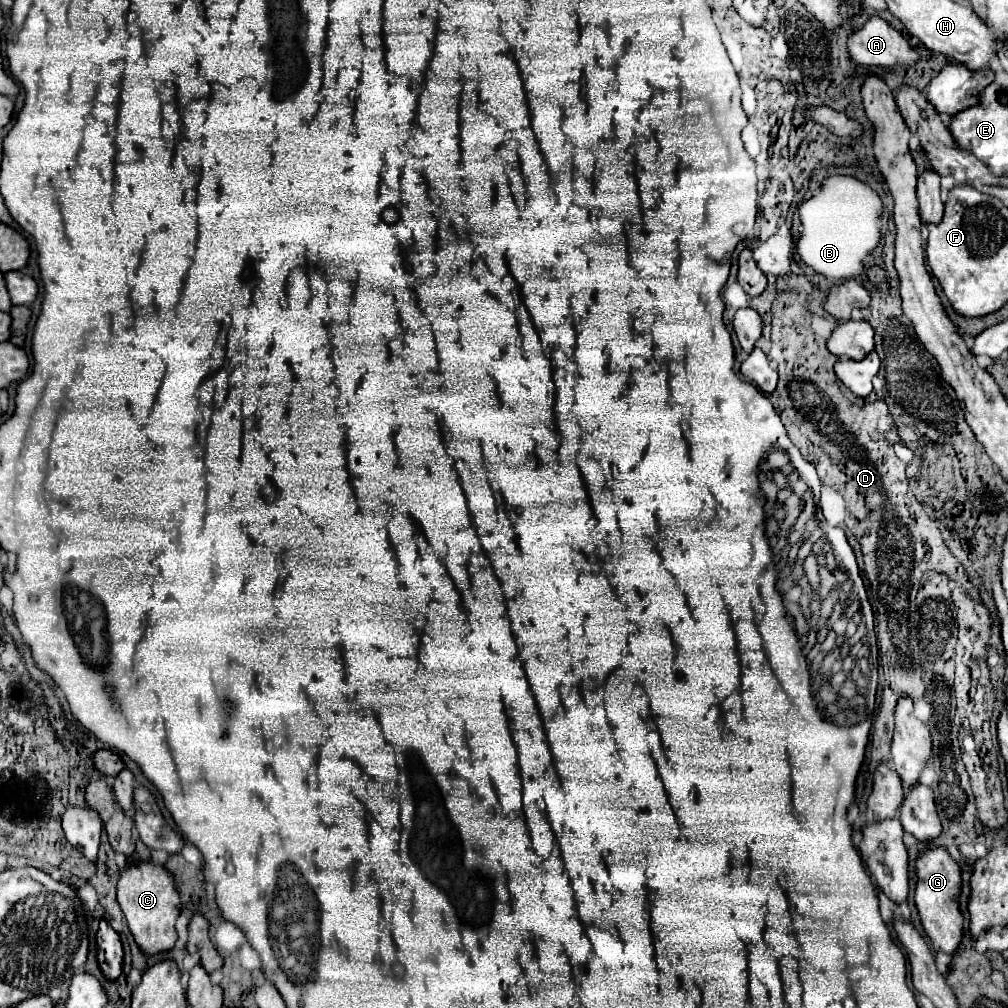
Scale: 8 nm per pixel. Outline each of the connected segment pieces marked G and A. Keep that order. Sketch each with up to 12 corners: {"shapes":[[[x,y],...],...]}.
{"shapes":[[[946,848],[916,858],[916,908],[932,946],[962,940],[960,866]],[[878,16],[848,38],[862,66],[918,60],[904,36]]]}

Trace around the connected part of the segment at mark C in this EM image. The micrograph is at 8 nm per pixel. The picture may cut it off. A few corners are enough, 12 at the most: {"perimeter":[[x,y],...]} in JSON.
{"perimeter":[[128,860],[118,902],[144,954],[174,948],[180,894],[170,870]]}

